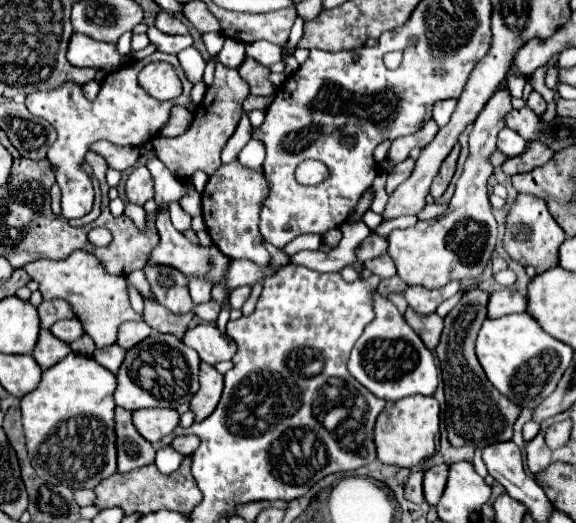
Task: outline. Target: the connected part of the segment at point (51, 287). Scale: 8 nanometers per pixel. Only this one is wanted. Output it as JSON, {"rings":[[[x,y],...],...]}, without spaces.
{"rings":[[[74,250],[66,260],[34,260],[30,264],[24,266],[24,270],[28,272],[28,276],[32,280],[36,280],[40,284],[40,294],[44,300],[54,300],[54,298],[60,298],[60,300],[66,300],[74,314],[86,324],[86,334],[92,336],[96,348],[106,348],[110,344],[116,342],[116,330],[122,322],[126,320],[142,320],[140,314],[136,314],[128,302],[128,292],[126,292],[126,280],[124,276],[114,276],[114,274],[108,274],[102,266],[100,266],[100,260],[88,252],[82,252],[82,250]]]}

